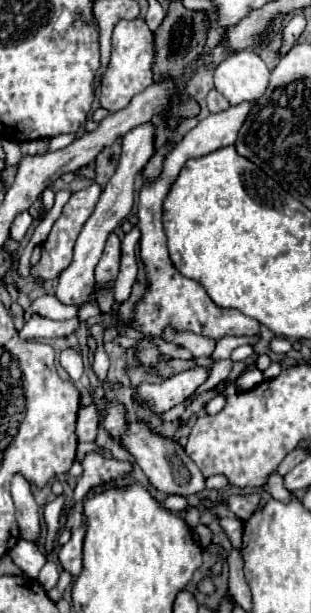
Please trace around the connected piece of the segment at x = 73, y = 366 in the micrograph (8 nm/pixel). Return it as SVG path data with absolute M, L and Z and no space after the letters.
M67 348L60 354L61 366L67 370L70 378L80 378L84 372L84 364L81 355L75 348Z

